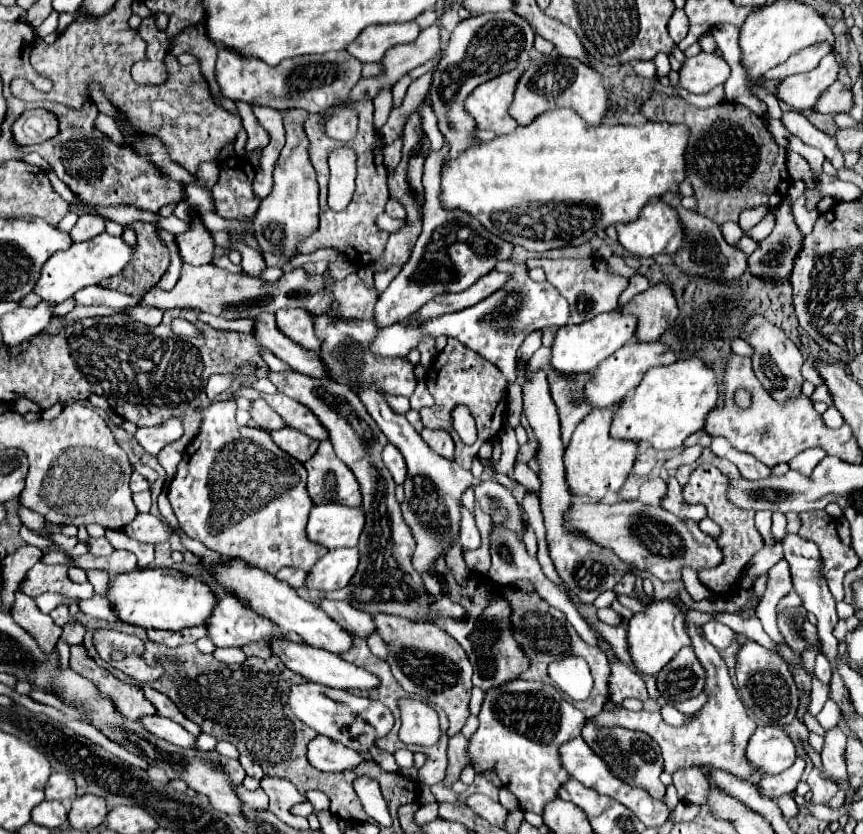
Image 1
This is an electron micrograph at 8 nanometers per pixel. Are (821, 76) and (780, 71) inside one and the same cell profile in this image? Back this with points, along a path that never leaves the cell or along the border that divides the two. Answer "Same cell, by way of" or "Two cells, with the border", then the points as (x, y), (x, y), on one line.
Two cells, with the border (781, 80), (798, 73), (812, 71), (826, 55), (833, 52)

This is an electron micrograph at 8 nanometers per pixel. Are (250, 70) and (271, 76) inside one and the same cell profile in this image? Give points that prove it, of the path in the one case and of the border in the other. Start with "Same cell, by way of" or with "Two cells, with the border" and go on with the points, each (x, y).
Same cell, by way of (261, 68)

